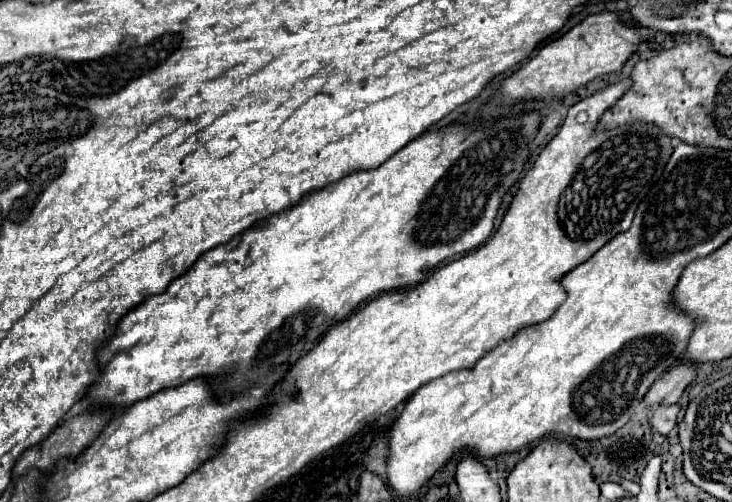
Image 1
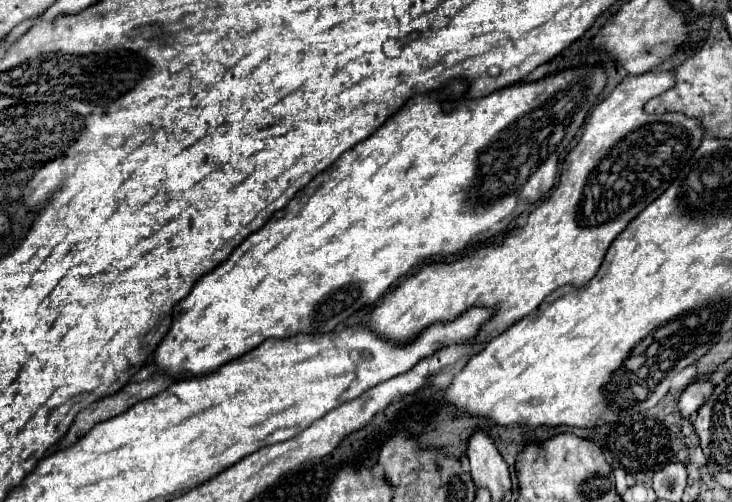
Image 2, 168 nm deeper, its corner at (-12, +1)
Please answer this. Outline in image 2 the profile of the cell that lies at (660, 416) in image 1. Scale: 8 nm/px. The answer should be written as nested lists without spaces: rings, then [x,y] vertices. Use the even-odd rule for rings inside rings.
[[[694,380],[680,396],[678,400],[678,410],[682,418],[692,418],[698,408],[710,398],[712,394],[712,384],[710,380]]]

